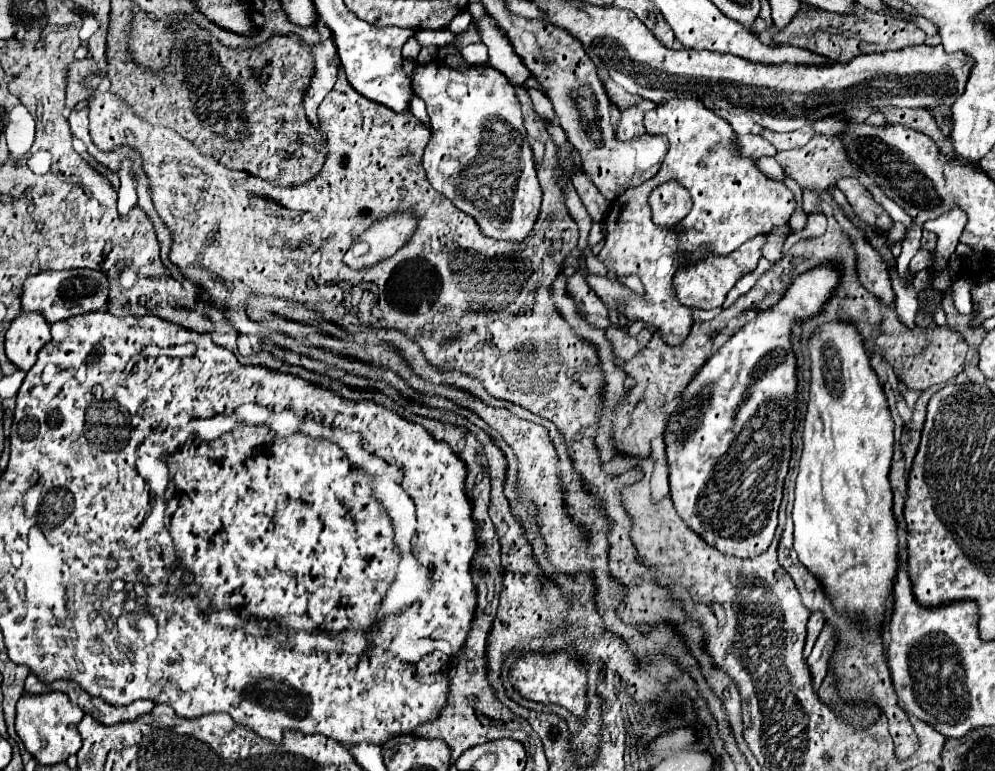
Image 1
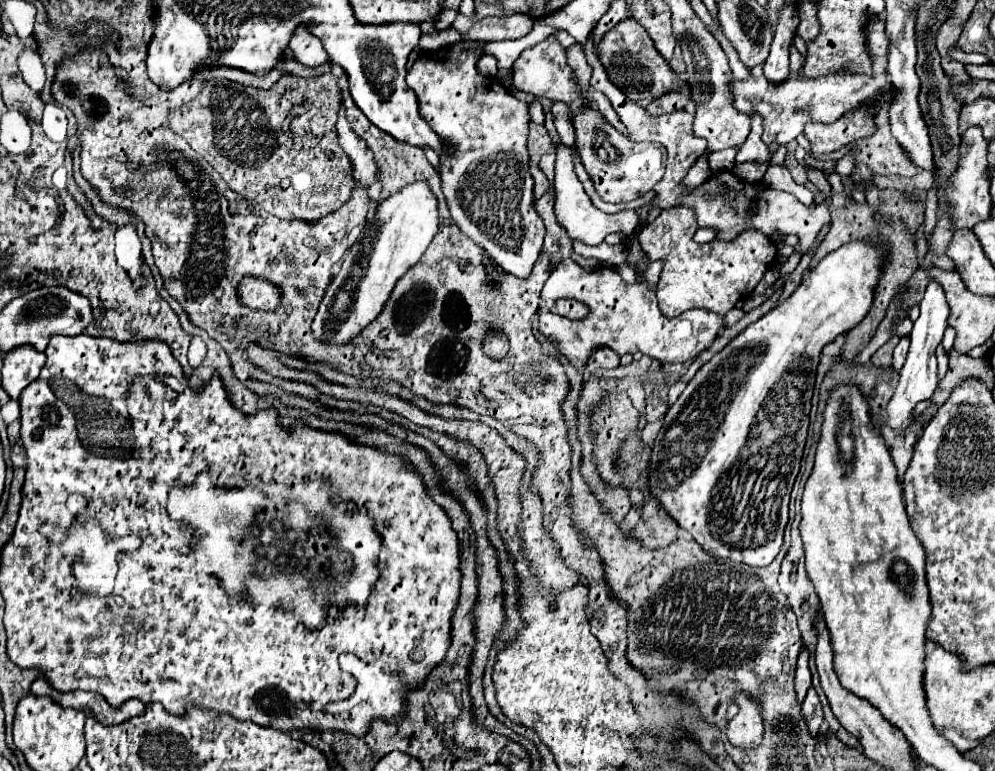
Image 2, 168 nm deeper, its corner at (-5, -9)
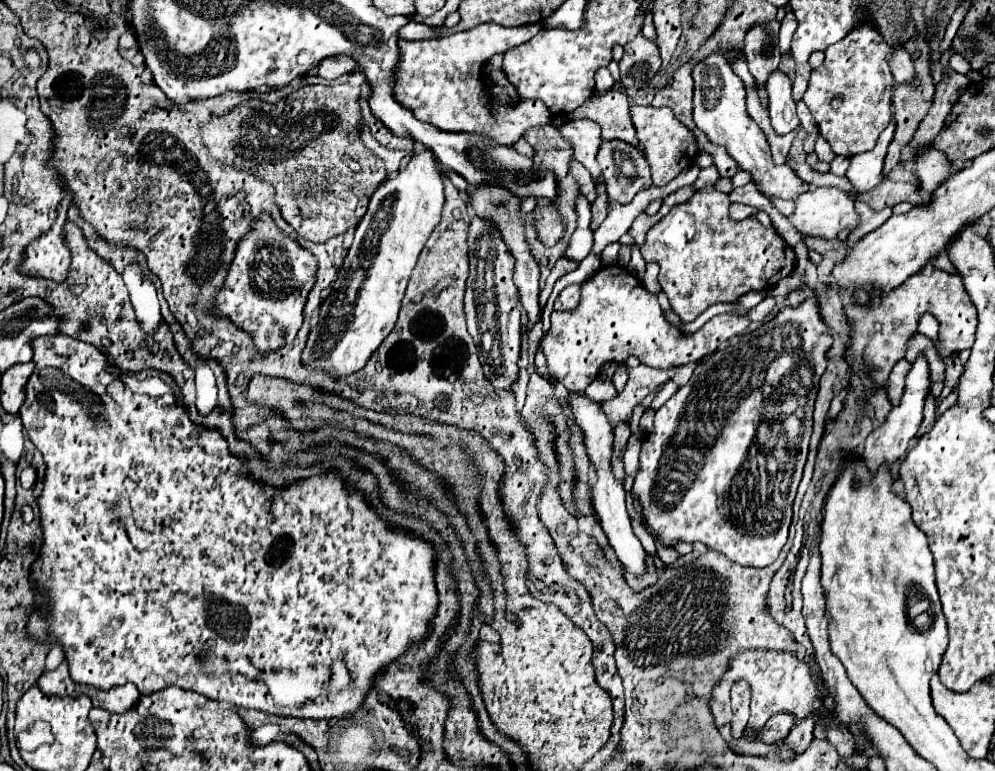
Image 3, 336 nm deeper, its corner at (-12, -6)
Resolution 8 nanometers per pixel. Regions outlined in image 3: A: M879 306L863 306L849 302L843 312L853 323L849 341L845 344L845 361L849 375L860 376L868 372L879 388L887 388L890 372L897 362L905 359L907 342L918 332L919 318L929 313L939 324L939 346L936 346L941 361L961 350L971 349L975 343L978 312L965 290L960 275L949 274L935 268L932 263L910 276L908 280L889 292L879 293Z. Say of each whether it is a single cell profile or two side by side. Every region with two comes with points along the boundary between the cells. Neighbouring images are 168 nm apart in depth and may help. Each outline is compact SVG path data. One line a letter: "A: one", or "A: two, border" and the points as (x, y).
A: one

